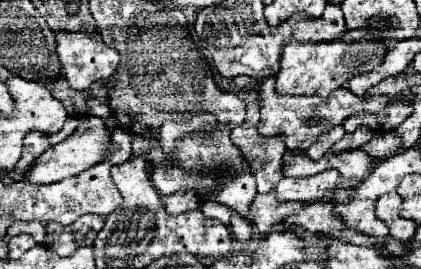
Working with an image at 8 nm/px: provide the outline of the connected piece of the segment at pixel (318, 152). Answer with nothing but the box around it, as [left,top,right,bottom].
[307,127,345,159]

